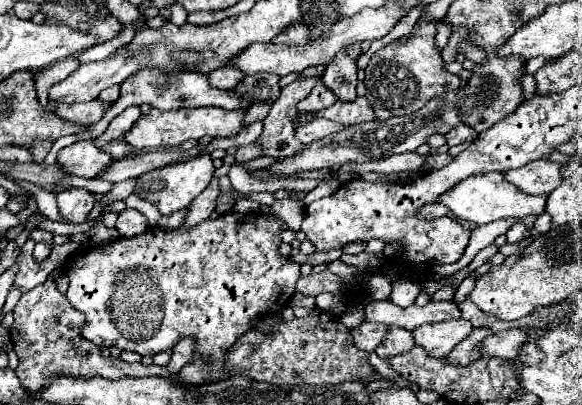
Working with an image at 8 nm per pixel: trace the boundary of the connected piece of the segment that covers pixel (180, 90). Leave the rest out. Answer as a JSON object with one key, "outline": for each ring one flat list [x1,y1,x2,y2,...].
{"outline":[[149,68,149,70,139,70,137,74,129,76,123,84,121,84,121,96,119,100,115,102,115,106,111,106,107,110,107,114,101,118,101,120,89,127,89,130,83,132,83,134,69,135,59,138,55,141,48,155,41,163,41,166,52,165,56,162,56,155,58,151,64,147,67,147,75,142,81,140,93,140,103,134,109,123,117,116,121,114,127,106,131,104,149,104,153,108,159,108,159,110,175,110,175,108,201,108,201,106,221,106,221,108,227,108,227,110,235,110,235,108,247,108,247,104,243,104,235,94,231,92,225,92,225,90,219,90,219,88,213,88,205,74,195,74,195,72,189,72,189,70,175,70,175,72,163,72,163,70,155,70,155,68]]}

